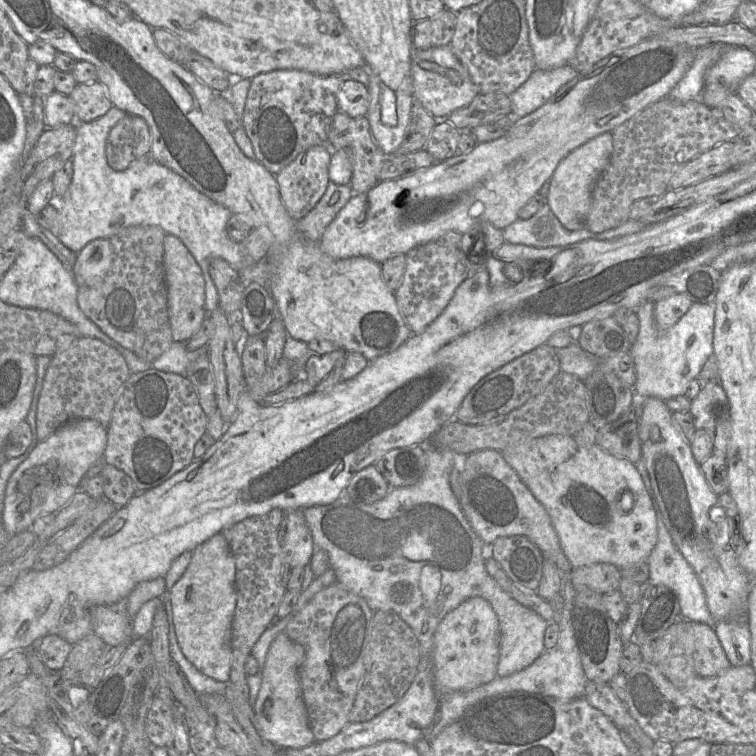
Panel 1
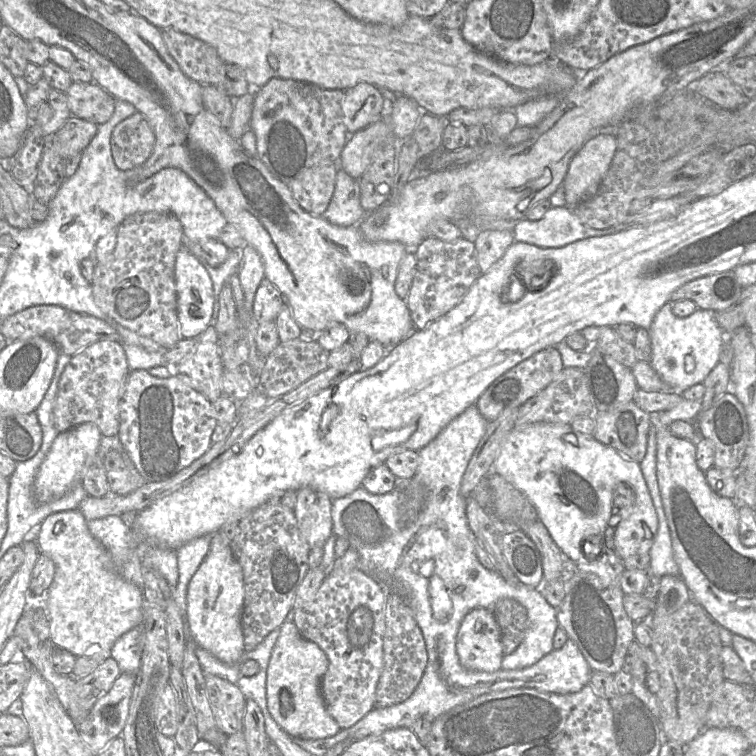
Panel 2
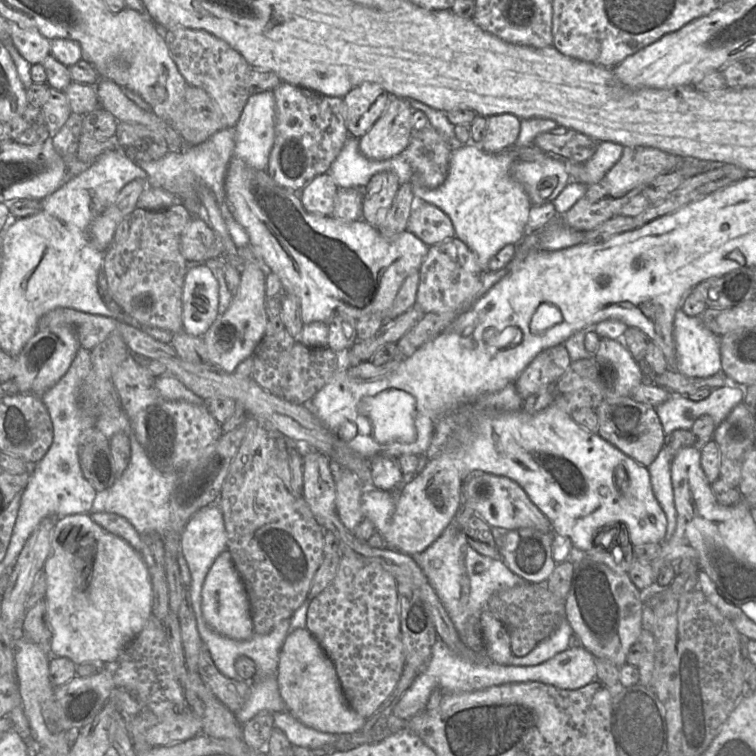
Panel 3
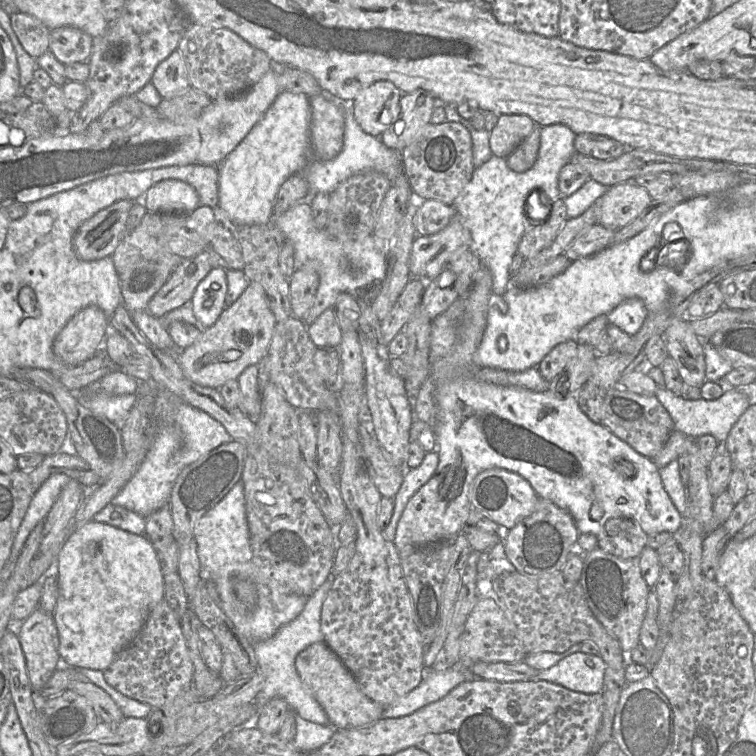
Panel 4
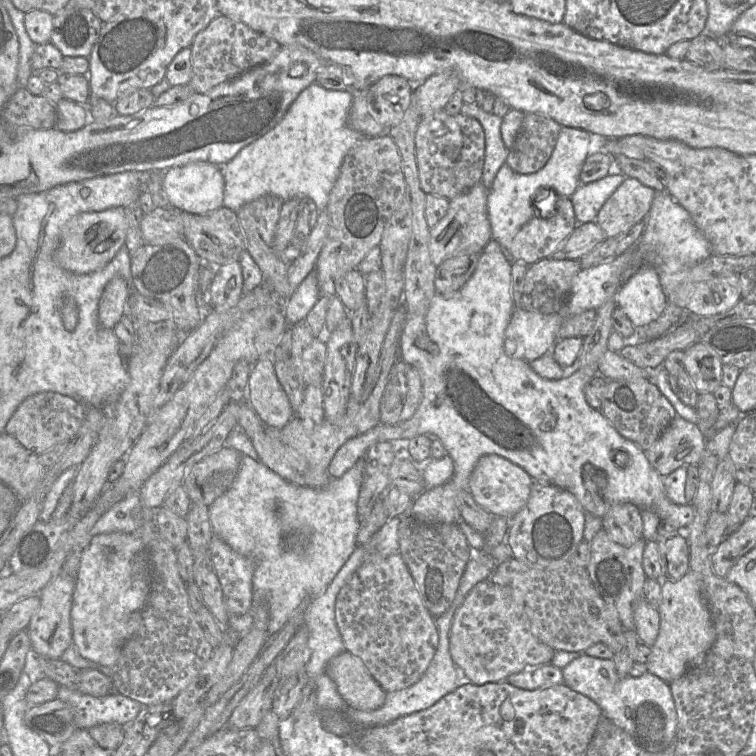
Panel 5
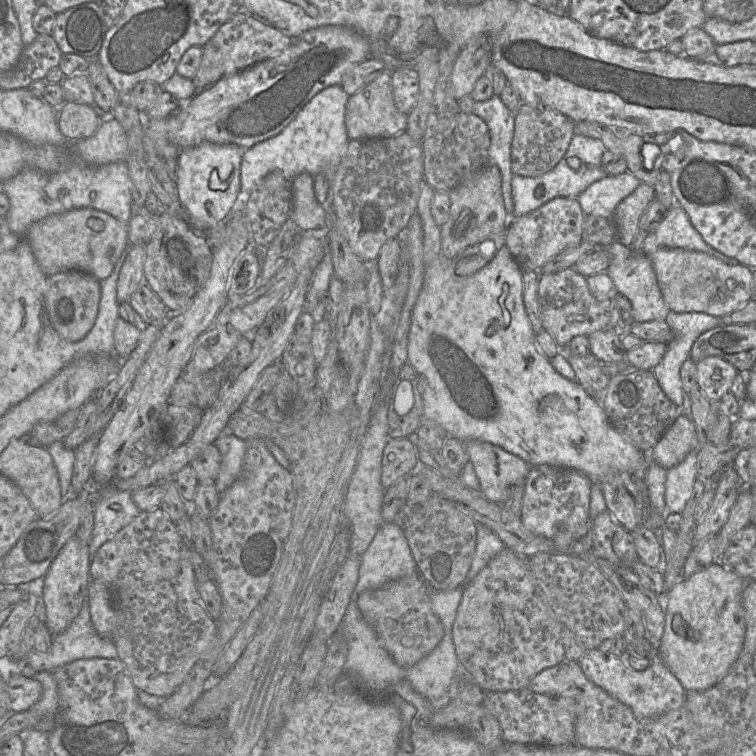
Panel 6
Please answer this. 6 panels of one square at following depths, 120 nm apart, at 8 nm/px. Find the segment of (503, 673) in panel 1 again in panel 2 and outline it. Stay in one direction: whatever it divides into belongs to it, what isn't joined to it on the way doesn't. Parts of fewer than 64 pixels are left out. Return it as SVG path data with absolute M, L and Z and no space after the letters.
M521 587L518 594L511 594L527 610L528 627L518 648L504 655L501 669L516 670L532 666L554 650L553 638L559 623L557 611L536 588Z

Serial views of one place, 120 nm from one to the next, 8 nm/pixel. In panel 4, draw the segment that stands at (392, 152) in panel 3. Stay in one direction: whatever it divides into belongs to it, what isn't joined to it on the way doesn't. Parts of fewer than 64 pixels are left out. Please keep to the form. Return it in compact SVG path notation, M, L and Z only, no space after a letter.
M424 90L404 93L400 99L397 118L379 136L385 146L401 154L430 124L432 112L439 104L436 98Z

